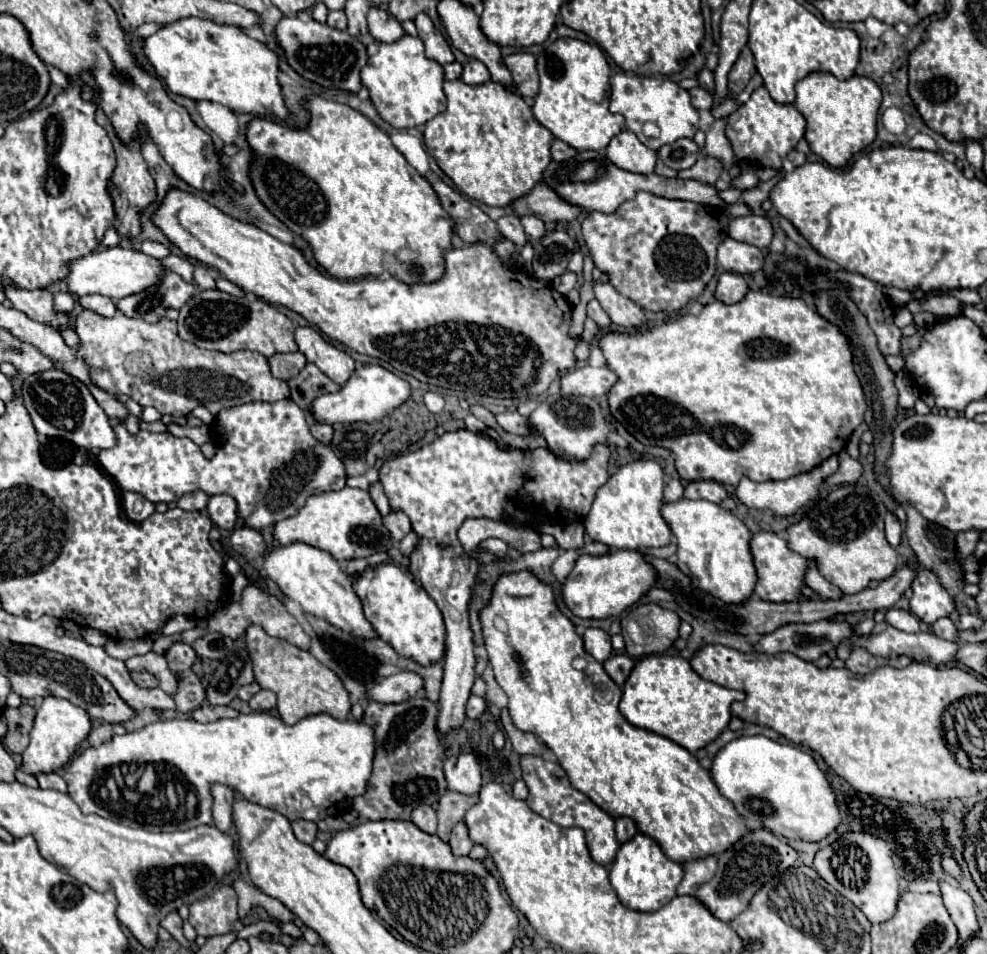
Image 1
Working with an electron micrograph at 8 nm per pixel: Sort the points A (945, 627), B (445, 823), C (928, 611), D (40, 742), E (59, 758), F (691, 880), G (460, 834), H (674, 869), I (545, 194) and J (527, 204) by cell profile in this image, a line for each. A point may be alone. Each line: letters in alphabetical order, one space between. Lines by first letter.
A
B
C
D E
F
G
H
I J

